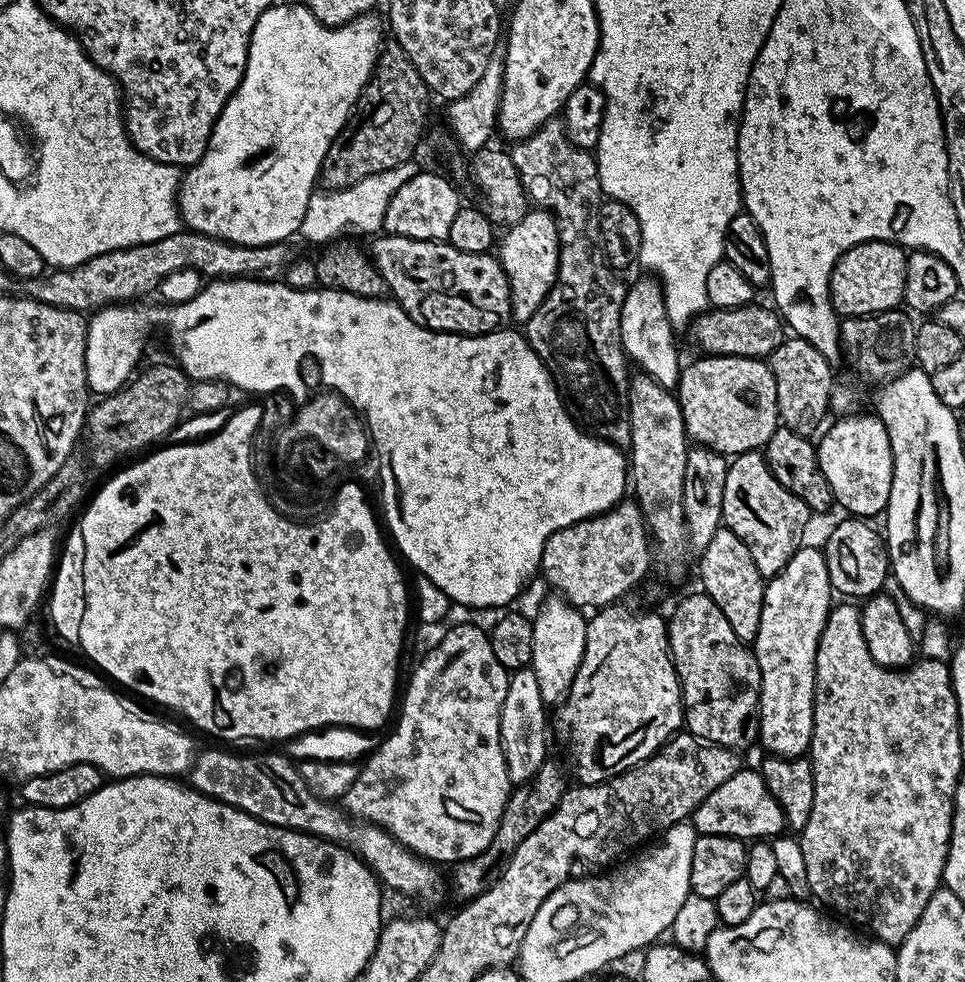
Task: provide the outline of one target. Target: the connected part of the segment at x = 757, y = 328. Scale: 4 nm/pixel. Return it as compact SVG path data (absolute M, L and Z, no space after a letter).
M753 302L737 308L712 308L702 312L690 325L692 340L701 348L701 353L710 356L745 356L755 360L767 358L786 339L784 321L769 308Z

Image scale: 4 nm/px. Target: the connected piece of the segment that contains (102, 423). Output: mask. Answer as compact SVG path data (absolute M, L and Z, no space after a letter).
M160 364L149 372L141 371L120 391L105 395L91 405L86 421L86 440L88 436L88 456L98 467L104 468L119 456L162 439L179 422L180 411L186 408L190 378L183 368L172 364Z

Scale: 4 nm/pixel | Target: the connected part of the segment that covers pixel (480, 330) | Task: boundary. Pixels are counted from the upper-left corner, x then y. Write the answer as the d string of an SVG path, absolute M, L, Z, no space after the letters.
M380 234L373 240L376 241L370 247L370 259L382 274L391 299L400 304L414 322L441 332L482 336L512 320L508 275L495 255L466 254L447 242L391 234Z

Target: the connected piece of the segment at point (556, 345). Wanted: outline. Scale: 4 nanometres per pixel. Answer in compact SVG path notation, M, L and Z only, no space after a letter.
M563 119L546 121L534 134L530 134L511 145L512 161L518 170L524 192L535 207L545 208L556 217L560 235L560 268L556 272L556 283L546 294L542 306L523 325L524 337L528 345L538 354L538 358L548 368L552 380L560 392L560 398L572 419L598 440L621 450L632 443L630 414L628 413L628 391L630 361L620 345L620 323L622 322L622 302L628 293L628 284L621 273L608 263L600 229L600 206L602 193L598 166L592 152L582 150L570 142L564 129Z

